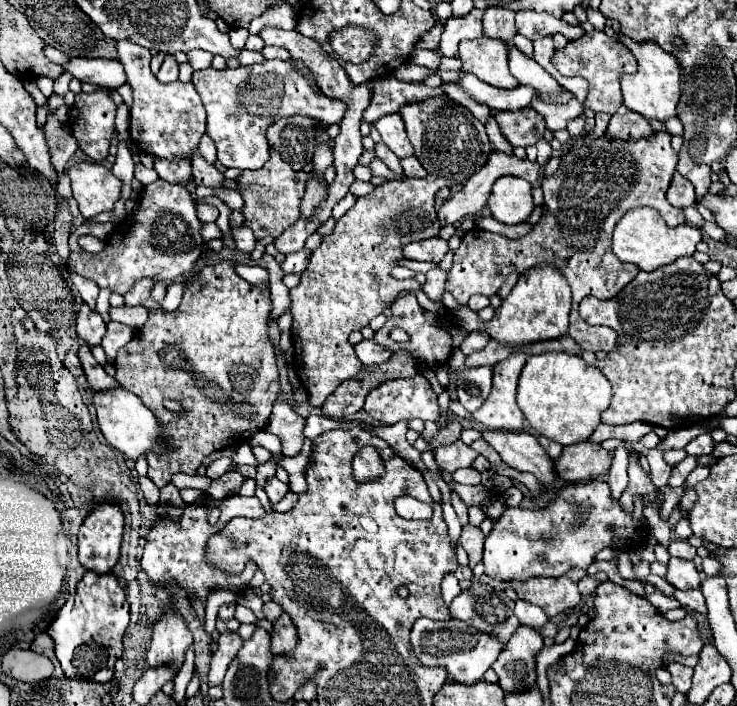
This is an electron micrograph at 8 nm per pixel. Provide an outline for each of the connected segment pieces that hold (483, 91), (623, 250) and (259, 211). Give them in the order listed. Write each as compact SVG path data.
M463 71L457 81L449 81L453 85L459 85L461 89L465 89L475 101L485 103L487 107L491 107L493 111L517 111L523 109L527 105L531 105L531 87L515 87L515 89L497 89L491 87L487 83L483 83L481 79L475 79L473 73Z
M639 207L631 209L623 219L615 225L613 231L613 253L625 261L635 263L641 271L655 271L657 267L663 267L679 257L687 257L695 253L695 245L701 241L701 231L689 223L669 227L659 211L651 207Z
M271 151L271 159L257 171L245 171L237 183L239 183L239 193L245 199L243 215L245 215L245 225L255 231L257 239L263 239L267 235L279 237L287 227L295 225L299 219L299 203L305 191L305 183L309 179L309 173L305 171L293 171L277 151Z

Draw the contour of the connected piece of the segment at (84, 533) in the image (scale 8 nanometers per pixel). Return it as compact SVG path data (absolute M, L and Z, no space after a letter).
M117 505L97 507L79 529L79 561L85 569L105 575L117 559L123 535L123 513Z

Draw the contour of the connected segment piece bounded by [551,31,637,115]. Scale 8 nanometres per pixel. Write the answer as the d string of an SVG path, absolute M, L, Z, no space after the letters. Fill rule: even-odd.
M591 31L591 33L585 33L583 37L575 39L575 41L569 41L561 51L553 53L551 63L557 67L557 71L563 77L579 75L579 77L587 79L589 81L589 93L587 93L585 105L593 111L603 111L609 115L615 115L623 103L621 89L619 89L621 77L637 71L637 59L633 57L633 53L627 47L623 47L623 43L613 41L603 31Z

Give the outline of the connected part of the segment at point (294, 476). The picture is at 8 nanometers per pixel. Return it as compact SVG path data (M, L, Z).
M304 439L304 446L299 455L289 458L283 457L276 461L278 466L282 466L288 473L290 491L294 493L302 493L307 490L307 482L305 479L306 467L309 463L312 452L312 441Z

